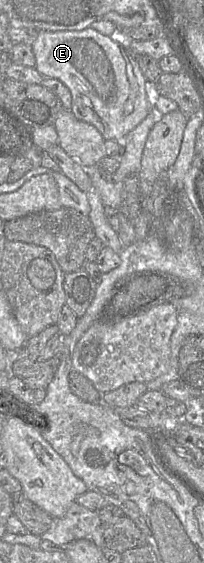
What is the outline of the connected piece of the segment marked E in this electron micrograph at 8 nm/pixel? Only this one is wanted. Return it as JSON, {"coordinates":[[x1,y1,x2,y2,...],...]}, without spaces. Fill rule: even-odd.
{"coordinates":[[91,27,79,31,39,31,32,44,35,68,42,77,61,81,72,97,71,111,81,121,93,125,104,140,122,140,152,112,152,84,141,72,136,57,109,36]]}

